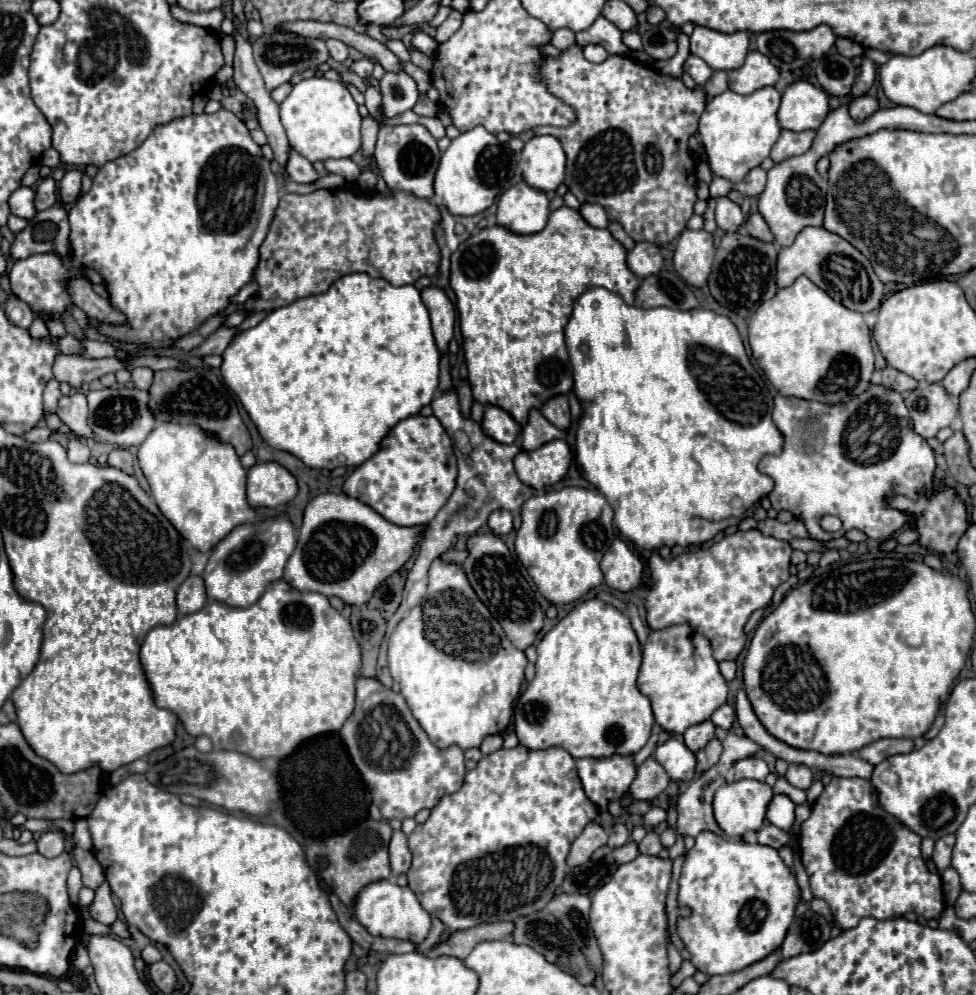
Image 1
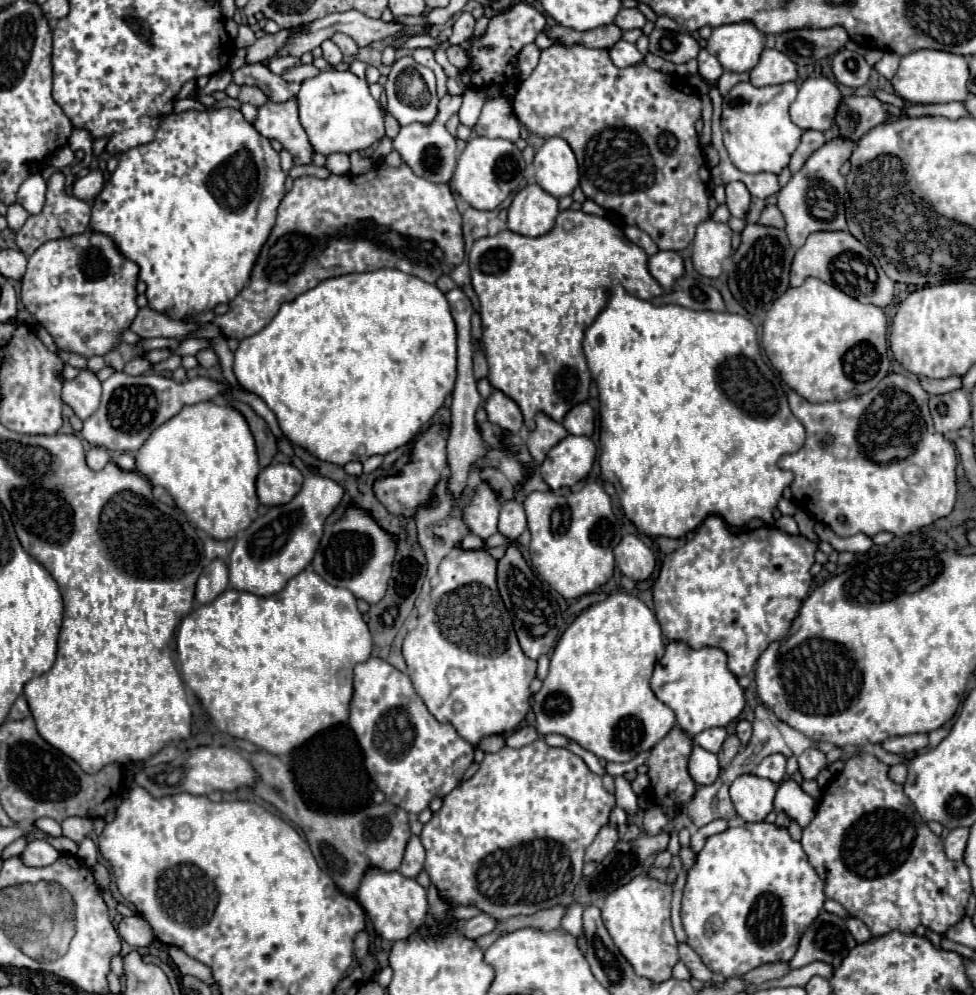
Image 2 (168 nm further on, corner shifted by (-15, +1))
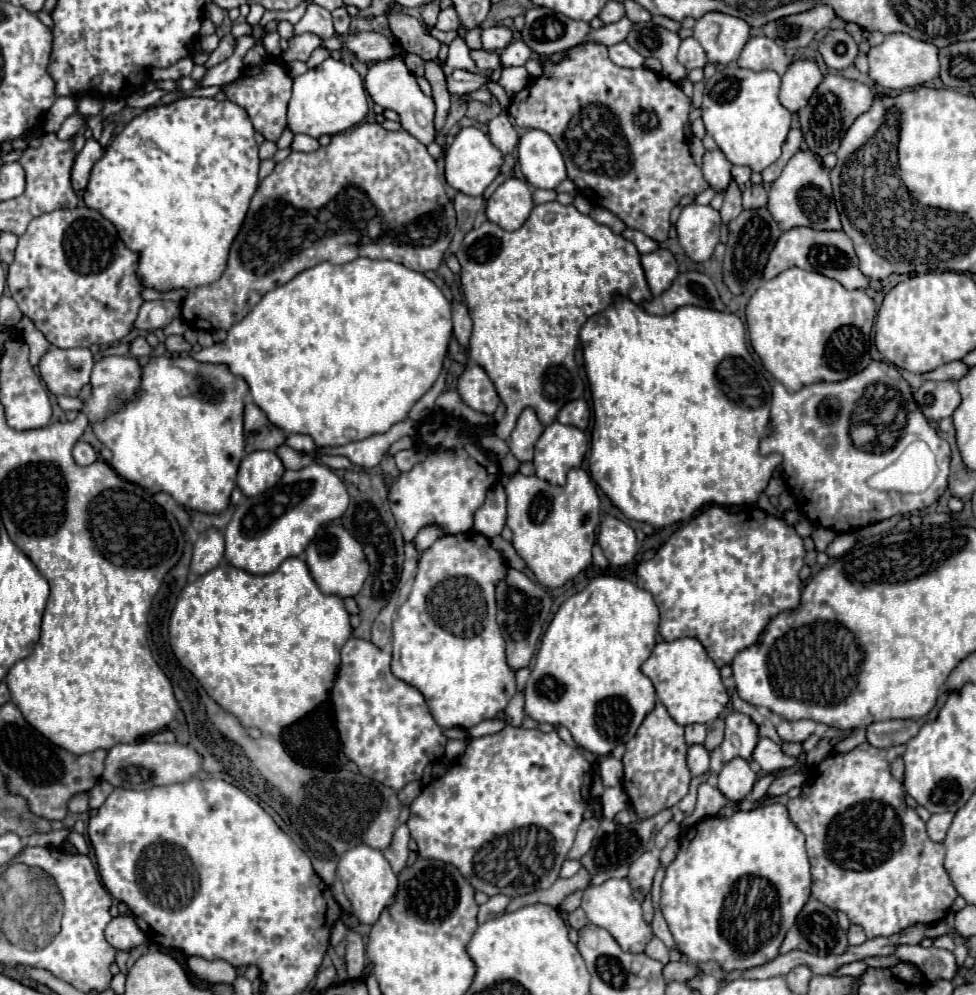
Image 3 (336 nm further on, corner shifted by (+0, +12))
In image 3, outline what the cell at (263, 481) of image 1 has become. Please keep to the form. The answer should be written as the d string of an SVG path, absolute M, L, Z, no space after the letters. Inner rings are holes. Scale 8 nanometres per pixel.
M274 451L248 453L238 469L238 487L246 497L260 495L268 487L274 487L284 471L286 469Z

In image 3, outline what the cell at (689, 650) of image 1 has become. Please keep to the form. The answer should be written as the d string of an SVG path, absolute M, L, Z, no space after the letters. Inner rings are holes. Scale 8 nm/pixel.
M684 637L676 641L660 641L652 649L642 673L654 683L658 701L668 709L670 717L680 725L714 721L728 703L726 687L722 685L720 671L708 657L704 645L698 639Z

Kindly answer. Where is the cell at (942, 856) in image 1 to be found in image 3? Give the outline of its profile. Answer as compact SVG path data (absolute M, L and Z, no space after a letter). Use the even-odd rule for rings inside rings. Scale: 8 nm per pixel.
M940 813L940 815L930 817L926 827L928 827L928 835L930 835L932 841L944 841L946 831L948 831L948 827L952 823L952 817L954 817L952 813Z

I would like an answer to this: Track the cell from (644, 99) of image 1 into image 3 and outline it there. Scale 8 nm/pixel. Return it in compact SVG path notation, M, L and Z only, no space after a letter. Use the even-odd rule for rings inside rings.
M592 41L570 47L560 61L552 61L550 55L538 55L538 63L542 65L542 75L512 97L508 107L510 117L518 127L542 129L554 139L564 155L568 177L588 201L612 211L626 227L664 243L670 231L670 213L680 199L684 195L696 197L708 189L700 167L690 157L684 135L684 123L690 113L688 97L676 83L648 67L626 69L614 65L606 45Z

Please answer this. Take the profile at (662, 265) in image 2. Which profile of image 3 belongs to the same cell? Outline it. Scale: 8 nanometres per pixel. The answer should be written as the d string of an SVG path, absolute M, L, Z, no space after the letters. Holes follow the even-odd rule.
M660 247L652 253L642 255L640 259L642 259L642 267L644 267L644 273L646 273L652 293L660 295L660 291L664 291L664 287L668 287L668 283L672 283L672 279L678 273L674 255L668 249Z

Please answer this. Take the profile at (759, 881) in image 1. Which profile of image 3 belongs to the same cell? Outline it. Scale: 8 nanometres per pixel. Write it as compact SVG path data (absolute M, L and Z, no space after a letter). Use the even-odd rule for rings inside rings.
M772 803L752 811L736 811L728 819L710 817L686 829L680 837L680 851L666 869L660 907L674 941L688 961L718 961L724 971L732 971L772 961L808 899L810 863L804 849L804 835L790 821L786 807Z

